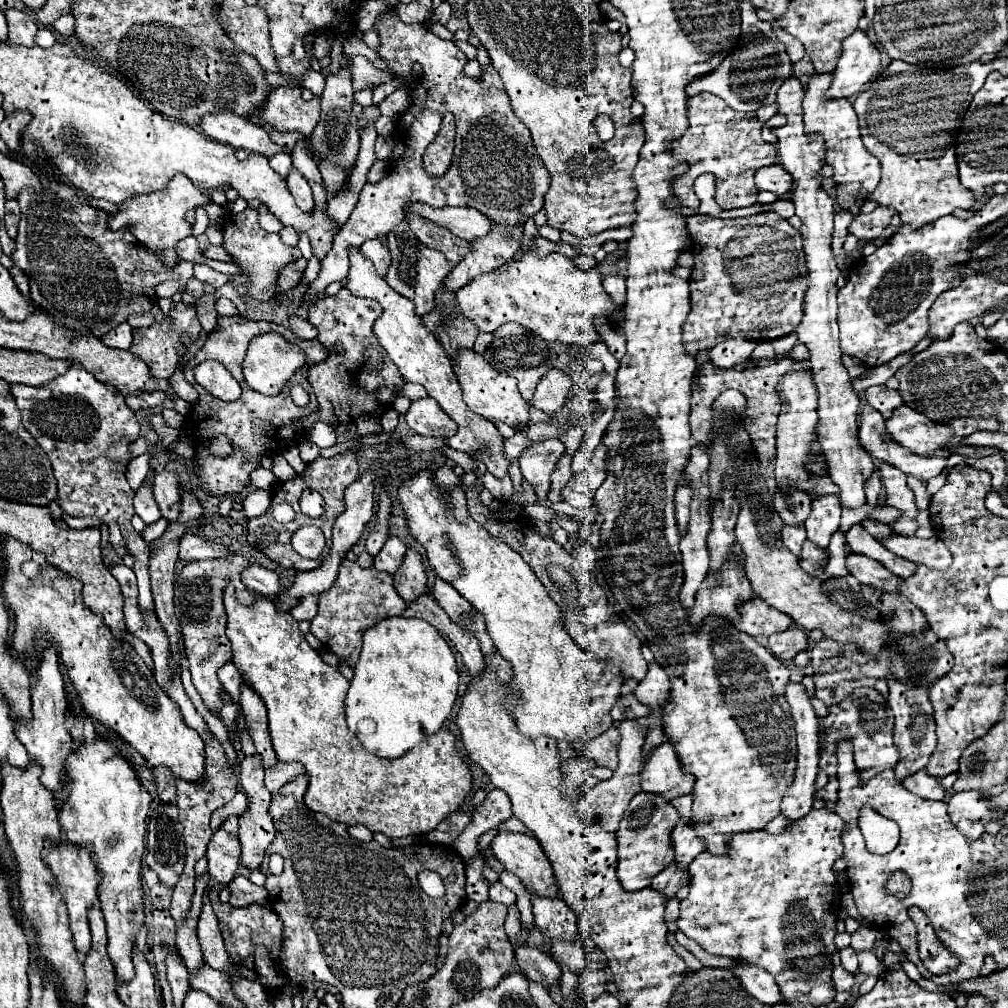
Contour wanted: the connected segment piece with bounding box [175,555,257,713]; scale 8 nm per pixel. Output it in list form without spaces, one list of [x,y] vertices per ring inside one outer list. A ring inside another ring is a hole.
[[[235,555],[235,559],[231,559],[231,563],[223,563],[223,559],[191,561],[181,569],[179,579],[175,583],[175,617],[181,623],[181,633],[183,633],[183,641],[185,641],[185,655],[189,659],[193,685],[199,691],[199,695],[203,697],[207,709],[211,709],[213,713],[223,703],[221,701],[223,685],[217,679],[217,669],[223,663],[231,661],[231,657],[233,657],[231,655],[231,641],[225,635],[227,615],[225,615],[225,607],[223,607],[223,591],[225,591],[227,583],[233,583],[237,601],[245,607],[253,605],[253,601],[257,599],[257,593],[247,589],[239,579],[239,573],[247,565],[249,565],[247,559],[241,555]]]

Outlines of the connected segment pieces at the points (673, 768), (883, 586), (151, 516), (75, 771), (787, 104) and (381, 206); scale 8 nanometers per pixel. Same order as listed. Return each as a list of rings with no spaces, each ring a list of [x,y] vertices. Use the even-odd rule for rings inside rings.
[[[663,743],[651,751],[641,771],[641,789],[645,793],[657,793],[665,801],[689,795],[693,791],[691,775],[685,775],[675,755],[673,743]]]
[[[857,553],[847,555],[847,571],[853,577],[857,577],[861,583],[881,591],[897,591],[897,585],[903,581],[903,579],[895,579],[895,575],[889,575],[889,571],[875,559]]]
[[[141,485],[133,497],[133,507],[135,507],[135,513],[145,521],[145,525],[151,525],[155,523],[161,513],[159,513],[159,507],[153,499],[153,491],[149,485]]]
[[[97,735],[93,743],[81,743],[67,757],[63,765],[63,783],[71,789],[59,809],[59,821],[69,843],[91,851],[91,859],[101,877],[97,893],[107,923],[107,951],[115,965],[117,979],[129,981],[131,975],[135,975],[131,963],[133,943],[145,919],[139,871],[145,851],[146,817],[151,795],[139,783],[129,763],[117,755],[113,745],[101,735]]]
[[[797,77],[787,79],[777,95],[777,103],[779,103],[779,113],[787,115],[787,125],[785,127],[777,127],[771,129],[777,137],[779,143],[779,157],[781,157],[781,165],[795,177],[795,193],[793,193],[793,203],[797,209],[799,219],[803,221],[801,225],[801,235],[803,235],[803,251],[805,251],[805,261],[807,261],[807,271],[809,271],[809,285],[807,285],[807,293],[805,293],[805,303],[803,303],[803,321],[797,325],[795,333],[799,337],[799,341],[809,349],[809,361],[813,367],[813,375],[815,375],[815,383],[817,383],[817,391],[819,391],[819,407],[817,407],[817,415],[819,415],[819,443],[823,447],[827,465],[829,465],[829,477],[839,485],[841,489],[841,503],[845,507],[861,507],[865,505],[865,481],[871,477],[871,473],[875,471],[875,463],[871,459],[871,455],[867,451],[863,451],[863,447],[859,445],[859,405],[861,399],[859,395],[853,391],[851,387],[851,377],[845,369],[845,365],[841,363],[841,349],[839,349],[839,327],[837,327],[837,277],[839,277],[839,267],[835,267],[835,257],[831,255],[831,233],[833,233],[833,215],[835,215],[835,207],[833,207],[833,199],[821,189],[819,185],[819,171],[823,167],[823,143],[819,143],[819,139],[815,139],[815,135],[807,135],[803,129],[803,87],[799,83]]]
[[[387,11],[387,13],[381,13],[381,15],[377,17],[377,33],[379,33],[379,39],[381,39],[381,45],[379,45],[379,49],[377,49],[375,53],[379,55],[379,59],[383,59],[383,61],[387,63],[387,71],[389,71],[389,73],[391,73],[391,75],[393,75],[395,79],[401,79],[401,81],[407,81],[407,83],[401,83],[401,85],[409,89],[409,93],[411,93],[411,105],[409,105],[409,107],[407,107],[407,111],[405,111],[405,113],[401,115],[401,119],[399,119],[399,123],[397,123],[397,129],[395,129],[395,147],[393,147],[393,153],[391,153],[391,157],[389,157],[389,163],[391,163],[391,171],[389,171],[389,173],[387,173],[387,175],[385,175],[385,177],[383,177],[381,181],[377,181],[377,183],[365,183],[365,187],[361,189],[361,195],[359,195],[359,203],[355,205],[355,209],[353,209],[353,213],[351,213],[351,217],[347,219],[347,223],[345,223],[345,225],[341,227],[341,231],[339,231],[339,235],[335,235],[335,243],[333,243],[333,249],[331,249],[331,251],[329,251],[329,255],[327,255],[327,257],[325,257],[325,259],[321,261],[321,271],[319,271],[319,277],[317,277],[317,279],[315,279],[315,281],[313,281],[313,283],[311,283],[309,287],[307,287],[307,291],[305,291],[305,295],[303,295],[303,299],[301,299],[301,301],[307,301],[307,299],[315,299],[315,297],[319,297],[321,293],[325,293],[325,289],[327,289],[327,285],[329,285],[329,283],[333,283],[333,281],[343,281],[343,279],[347,277],[347,271],[349,271],[349,263],[347,263],[347,251],[349,251],[349,247],[359,247],[359,245],[361,245],[361,243],[365,243],[367,239],[375,239],[377,235],[385,235],[385,233],[389,233],[389,231],[391,231],[391,227],[395,227],[395,225],[399,225],[399,219],[403,219],[403,217],[405,217],[405,215],[403,215],[403,207],[405,207],[405,205],[407,205],[409,201],[421,201],[421,203],[427,203],[427,205],[431,205],[431,207],[445,207],[445,205],[453,205],[453,207],[475,207],[477,211],[481,211],[483,215],[487,215],[487,217],[489,217],[491,221],[499,221],[499,223],[523,223],[523,221],[527,221],[529,217],[533,217],[533,215],[535,215],[535,213],[537,213],[537,211],[539,211],[539,209],[543,207],[543,197],[545,197],[545,193],[547,193],[547,189],[549,189],[549,185],[551,185],[551,177],[549,177],[549,171],[545,169],[545,165],[541,163],[541,159],[539,159],[539,155],[537,155],[537,149],[533,147],[533,141],[531,141],[531,133],[529,133],[529,129],[525,127],[525,123],[521,123],[521,121],[519,121],[519,119],[515,117],[515,113],[513,113],[513,109],[511,109],[511,105],[509,105],[509,95],[507,95],[507,91],[505,91],[505,87],[503,87],[503,81],[501,81],[501,77],[497,75],[497,71],[495,71],[495,69],[493,69],[491,65],[485,65],[479,77],[467,77],[467,75],[463,73],[463,65],[467,65],[467,61],[469,61],[469,59],[465,57],[465,53],[463,53],[463,51],[461,51],[461,49],[459,49],[459,47],[457,47],[457,45],[455,45],[453,41],[445,41],[445,39],[441,39],[441,37],[437,37],[437,35],[435,35],[435,33],[433,33],[433,31],[431,31],[431,29],[429,29],[429,27],[427,27],[425,23],[413,23],[413,25],[407,25],[407,23],[403,23],[403,21],[401,21],[401,19],[399,19],[399,17],[395,15],[395,11]],[[413,63],[419,63],[419,65],[421,65],[421,71],[423,71],[423,75],[421,75],[421,79],[413,79],[413,77],[411,77],[411,71],[413,71],[411,67],[413,67]],[[445,111],[451,111],[451,113],[455,115],[455,125],[457,125],[457,135],[455,135],[455,155],[453,155],[453,163],[451,163],[451,167],[447,169],[447,173],[445,173],[445,175],[441,175],[441,177],[433,177],[433,175],[429,175],[429,173],[427,173],[427,171],[423,169],[423,151],[425,151],[425,147],[429,145],[429,141],[431,141],[431,139],[435,137],[435,133],[437,133],[437,127],[439,127],[439,117],[441,117],[441,115],[443,115]],[[513,183],[515,183],[517,187],[521,187],[521,189],[523,189],[525,193],[517,189],[515,193],[509,193],[509,191],[497,191],[497,195],[487,195],[487,193],[489,193],[489,187],[491,187],[491,185],[499,185],[499,189],[503,189],[505,185],[513,185]]]

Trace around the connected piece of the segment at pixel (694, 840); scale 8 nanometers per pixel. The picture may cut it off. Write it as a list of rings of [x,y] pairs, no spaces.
[[[679,821],[671,831],[671,845],[675,849],[673,863],[679,869],[687,869],[691,859],[695,859],[699,851],[705,851],[705,841],[697,835],[695,825],[685,825],[683,821]]]

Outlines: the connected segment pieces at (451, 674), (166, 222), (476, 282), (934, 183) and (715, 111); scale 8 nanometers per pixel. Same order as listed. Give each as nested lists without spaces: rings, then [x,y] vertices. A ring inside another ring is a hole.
[[[383,619],[363,635],[361,657],[345,697],[347,725],[367,753],[397,759],[443,725],[457,699],[457,687],[455,657],[435,627],[421,619]]]
[[[175,175],[165,191],[157,191],[151,195],[137,195],[135,199],[127,199],[125,203],[121,203],[121,211],[109,217],[109,227],[111,229],[129,227],[131,233],[137,237],[137,241],[147,249],[151,249],[153,253],[161,255],[163,267],[171,269],[181,261],[175,251],[177,243],[191,235],[191,225],[185,221],[185,213],[193,207],[201,207],[207,203],[211,203],[207,195],[203,195],[185,175]]]
[[[533,239],[521,259],[483,273],[461,287],[457,291],[457,305],[467,319],[477,323],[479,331],[493,333],[499,325],[515,321],[545,341],[561,341],[569,345],[597,343],[599,335],[593,319],[603,315],[611,321],[611,315],[615,315],[609,313],[613,303],[607,299],[607,293],[601,287],[601,275],[595,269],[581,271],[571,259],[559,253],[539,257]]]
[[[865,133],[865,147],[879,159],[883,169],[879,187],[875,189],[875,195],[871,195],[871,199],[879,205],[893,207],[905,225],[919,229],[923,225],[935,223],[939,217],[953,213],[955,209],[973,209],[975,195],[967,191],[959,181],[957,157],[953,147],[947,149],[947,155],[939,159],[915,159],[913,155],[895,153],[889,145],[881,143],[871,133]]]
[[[703,92],[689,97],[687,99],[687,119],[689,119],[689,127],[687,131],[675,139],[675,143],[671,143],[671,153],[675,155],[677,161],[689,161],[691,167],[685,175],[677,177],[675,183],[671,185],[671,193],[675,197],[679,197],[679,203],[683,203],[685,207],[699,207],[699,199],[693,191],[693,183],[701,173],[713,173],[715,175],[715,201],[723,207],[723,209],[737,209],[737,207],[749,207],[757,203],[757,187],[753,183],[753,175],[759,167],[763,165],[773,165],[777,161],[777,147],[761,139],[761,129],[763,123],[757,119],[757,113],[739,113],[733,111],[723,99],[719,99],[713,93]]]

